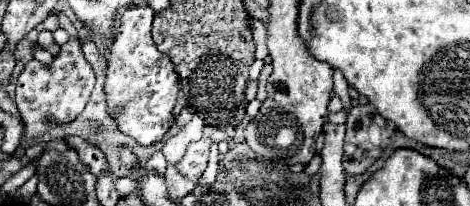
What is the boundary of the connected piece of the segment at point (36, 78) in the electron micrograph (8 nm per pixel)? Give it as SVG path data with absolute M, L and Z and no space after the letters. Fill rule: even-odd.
M70 37L64 45L60 45L60 53L54 55L50 65L32 59L20 73L16 81L16 105L18 105L20 117L26 123L28 137L42 135L46 131L48 117L60 123L68 123L68 121L74 121L86 107L90 93L94 89L96 77L94 77L94 69L90 67L90 63L86 61L82 53L82 47L84 47L84 39Z

